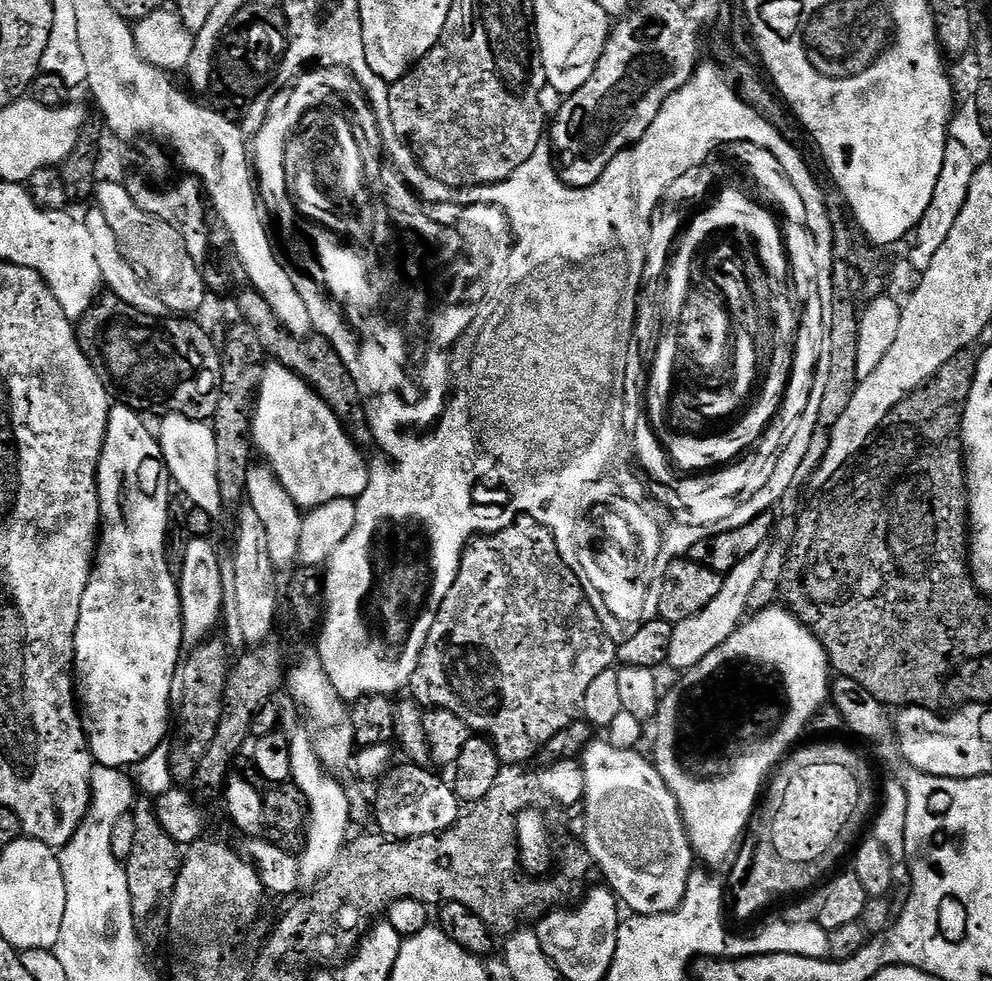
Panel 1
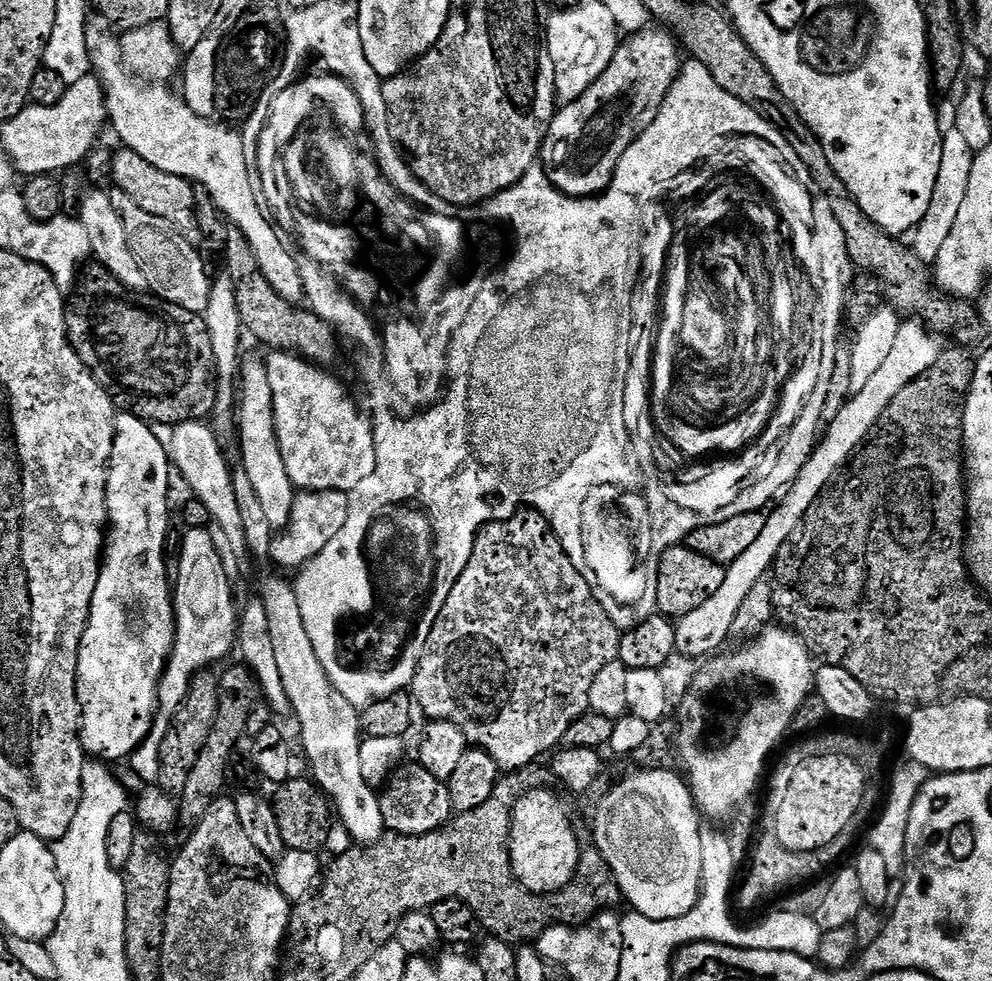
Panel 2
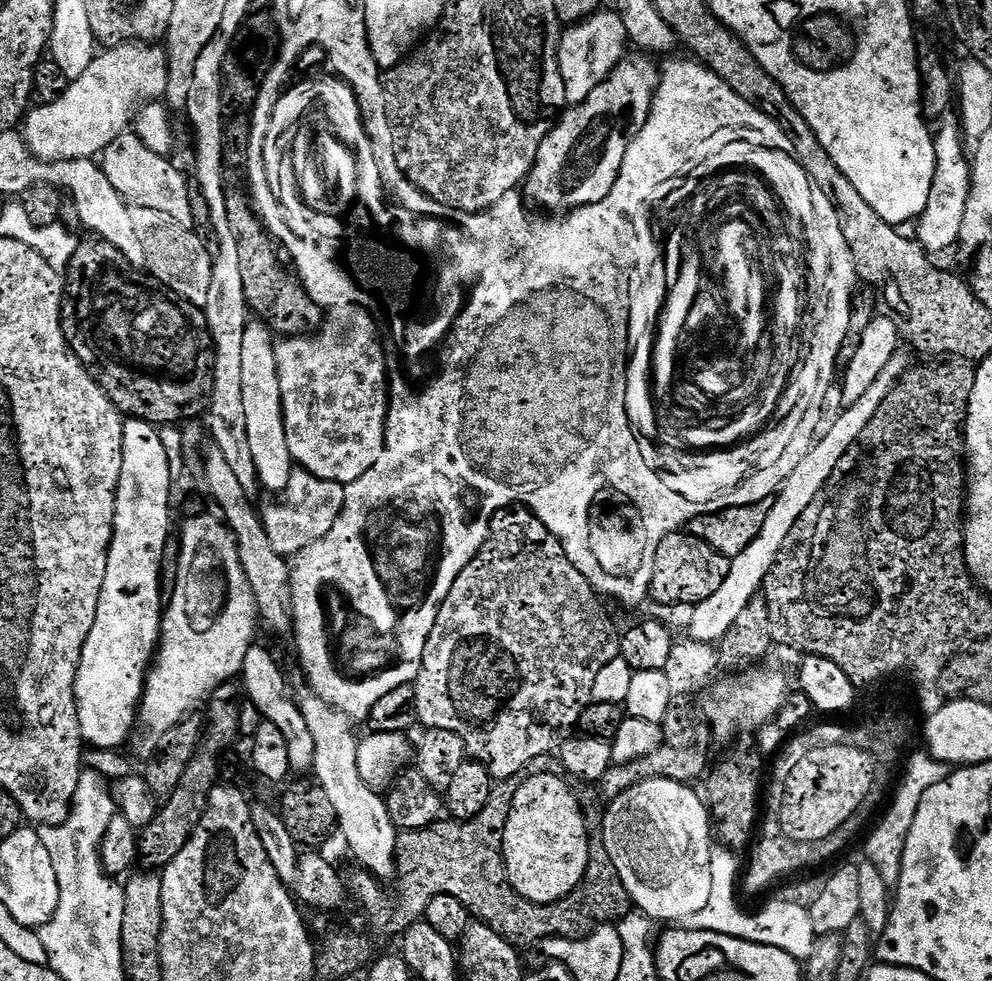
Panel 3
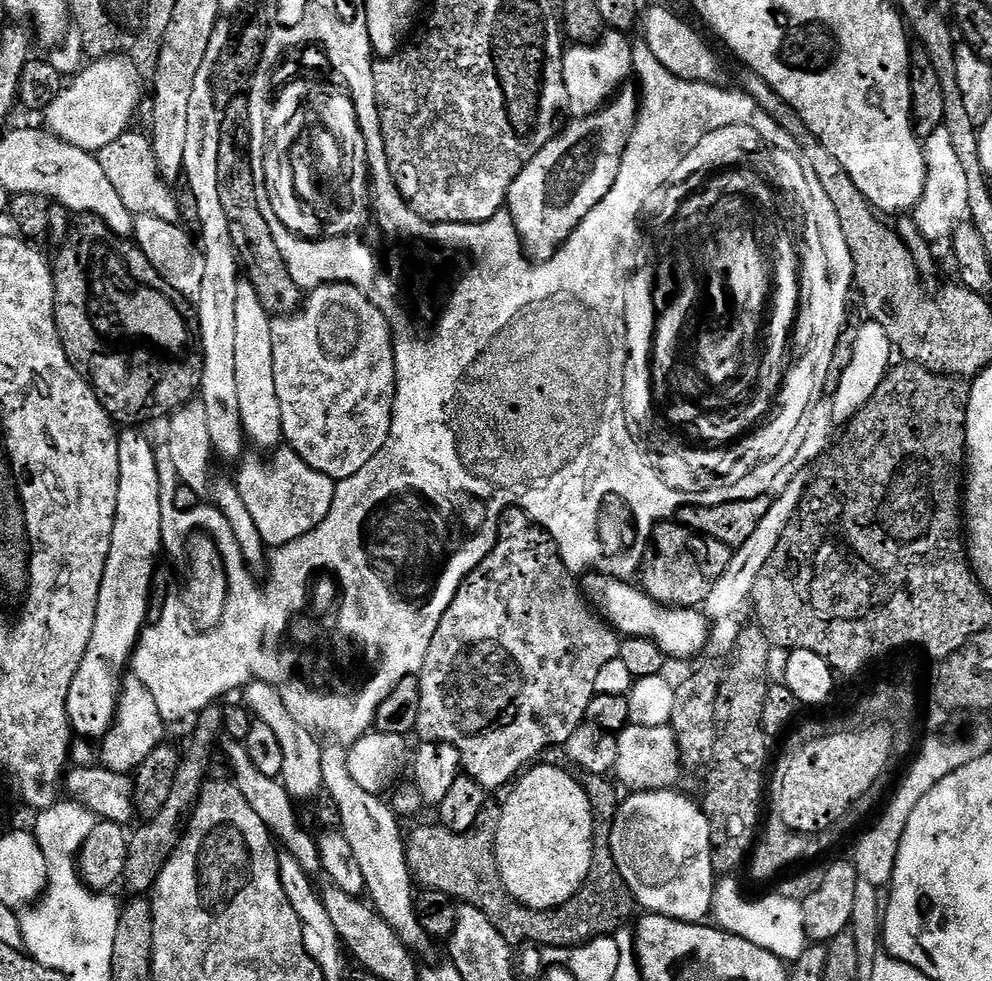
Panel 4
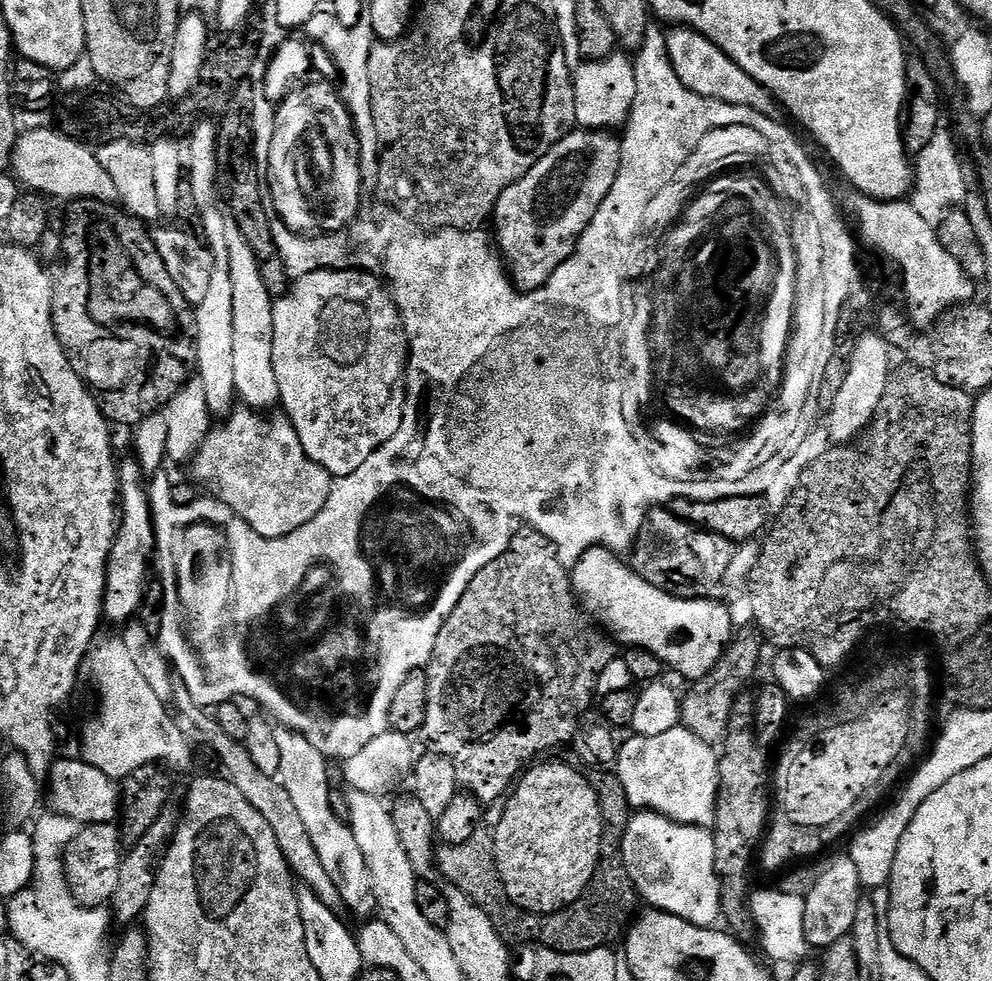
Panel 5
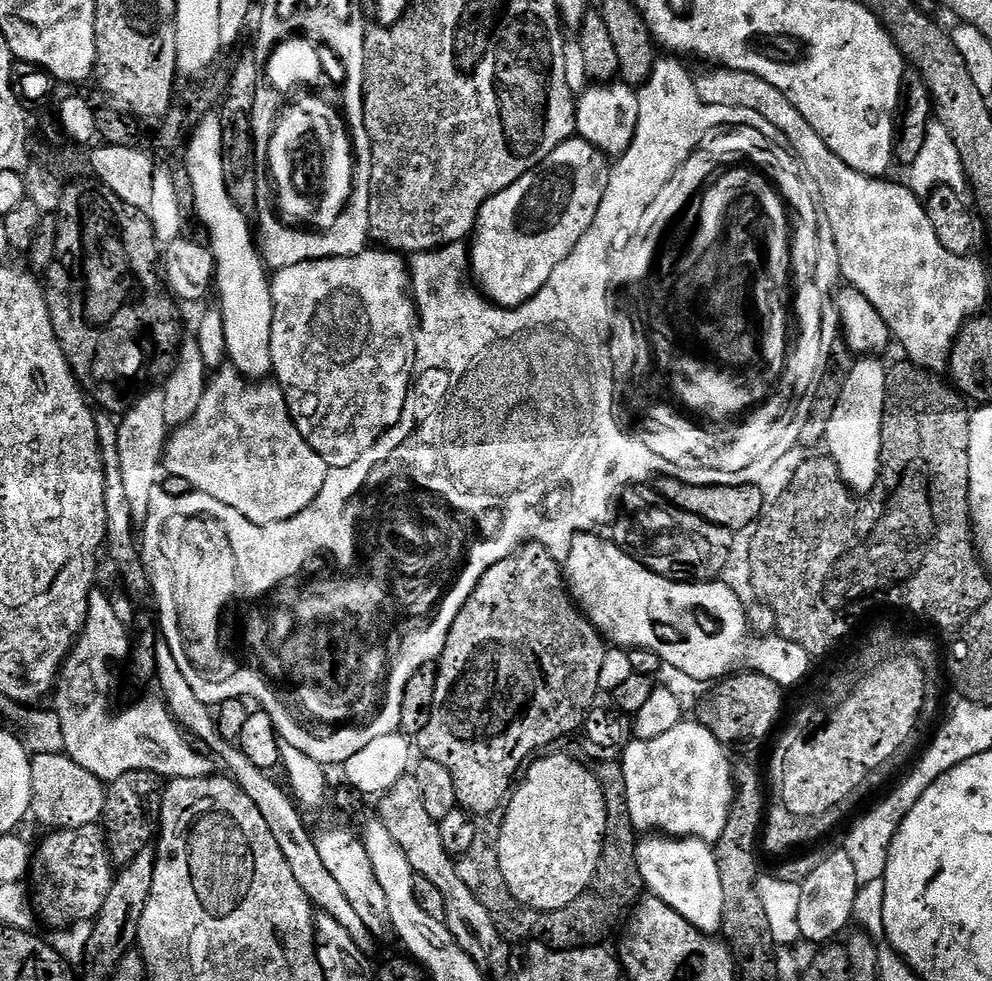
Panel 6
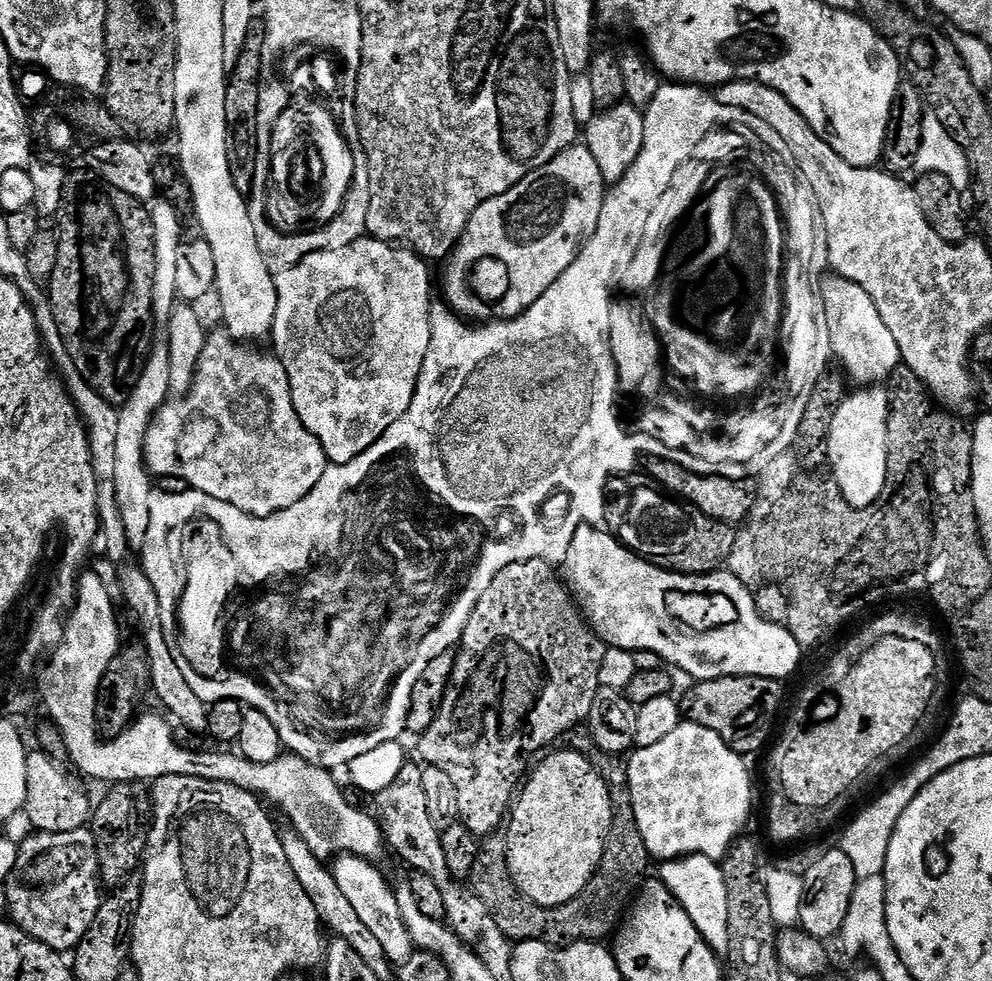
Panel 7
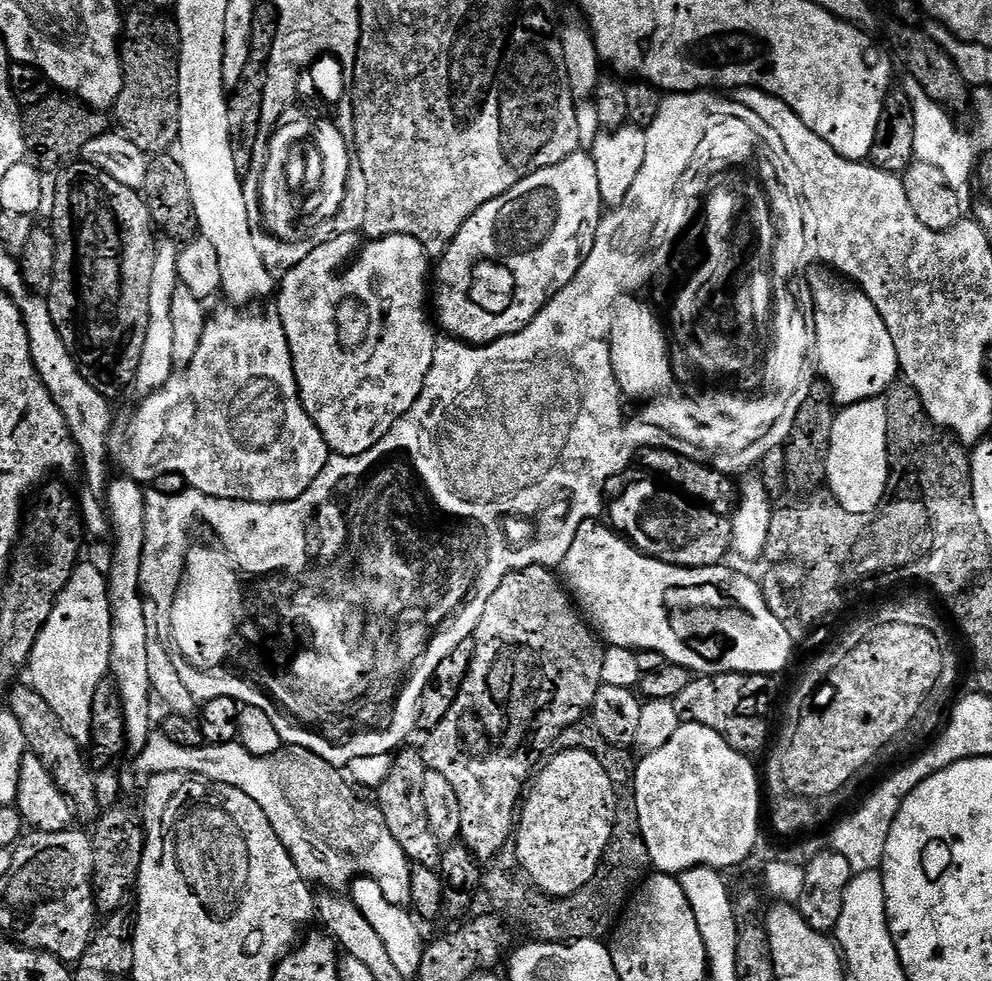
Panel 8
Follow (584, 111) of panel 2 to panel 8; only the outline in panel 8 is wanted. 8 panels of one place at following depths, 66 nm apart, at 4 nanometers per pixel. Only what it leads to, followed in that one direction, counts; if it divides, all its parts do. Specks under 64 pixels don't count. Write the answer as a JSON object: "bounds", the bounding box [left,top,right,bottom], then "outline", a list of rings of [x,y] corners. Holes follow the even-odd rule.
{"bounds":[434,150,606,346],"outline":[[[581,150],[570,154],[570,158],[562,158],[562,162],[558,162],[558,166],[546,166],[546,170],[538,170],[534,174],[522,178],[522,182],[518,182],[518,186],[514,186],[510,190],[506,190],[506,194],[486,202],[486,206],[482,206],[475,212],[464,223],[462,230],[458,230],[458,234],[448,244],[448,249],[444,251],[444,255],[439,257],[437,264],[440,265],[437,268],[435,265],[434,268],[434,288],[436,284],[435,323],[437,325],[440,323],[448,331],[445,333],[449,337],[462,340],[465,344],[477,346],[489,344],[498,338],[509,336],[518,330],[522,330],[542,311],[544,305],[551,300],[555,292],[561,292],[572,281],[574,274],[578,274],[582,262],[590,254],[590,250],[594,246],[594,238],[598,234],[600,217],[605,215],[605,212],[606,206],[602,202],[602,190],[598,190],[598,169],[595,168],[591,155],[587,151]]]}

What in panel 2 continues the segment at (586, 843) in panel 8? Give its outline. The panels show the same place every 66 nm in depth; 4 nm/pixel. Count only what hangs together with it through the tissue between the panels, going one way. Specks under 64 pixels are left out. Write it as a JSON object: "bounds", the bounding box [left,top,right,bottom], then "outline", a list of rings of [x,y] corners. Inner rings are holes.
{"bounds":[511,789,580,893],"outline":[[[529,789],[521,793],[512,811],[511,868],[515,878],[532,893],[552,893],[564,889],[577,870],[580,842],[561,802],[548,790]]]}

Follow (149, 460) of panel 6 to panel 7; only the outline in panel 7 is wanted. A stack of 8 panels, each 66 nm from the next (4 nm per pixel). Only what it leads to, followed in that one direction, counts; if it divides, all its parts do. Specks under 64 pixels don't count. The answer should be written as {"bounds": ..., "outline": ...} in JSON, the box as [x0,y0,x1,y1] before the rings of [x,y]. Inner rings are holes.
{"bounds":[114,346,170,550],"outline":[[[156,346],[144,361],[144,369],[134,386],[127,402],[119,405],[118,438],[114,441],[114,494],[118,502],[118,514],[122,518],[122,526],[126,526],[128,548],[139,550],[146,542],[146,534],[150,534],[150,518],[154,495],[154,480],[144,461],[146,434],[152,425],[152,417],[159,412],[163,404],[170,399],[170,354],[167,347]]]}

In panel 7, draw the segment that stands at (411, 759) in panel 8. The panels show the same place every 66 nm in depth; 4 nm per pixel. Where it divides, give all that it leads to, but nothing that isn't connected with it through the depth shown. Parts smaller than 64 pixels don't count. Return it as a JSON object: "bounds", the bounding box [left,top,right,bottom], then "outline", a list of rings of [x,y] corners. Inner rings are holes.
{"bounds":[374,763,500,946],"outline":[[[405,763],[394,782],[376,794],[374,815],[380,825],[380,831],[384,834],[385,845],[390,852],[392,848],[398,859],[405,860],[412,872],[426,874],[426,878],[433,880],[438,890],[442,890],[442,899],[446,901],[444,920],[460,941],[469,946],[476,946],[483,936],[499,941],[500,931],[490,910],[486,910],[486,902],[482,902],[482,898],[478,898],[476,893],[465,887],[461,881],[455,880],[450,874],[450,866],[446,866],[441,829],[434,826],[426,803],[426,786],[422,783],[424,768],[419,763],[416,764]]]}

